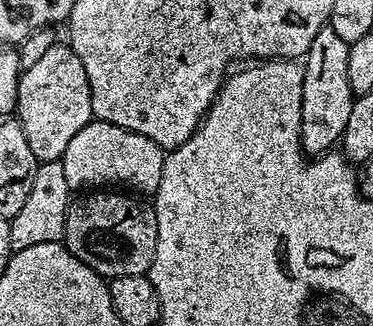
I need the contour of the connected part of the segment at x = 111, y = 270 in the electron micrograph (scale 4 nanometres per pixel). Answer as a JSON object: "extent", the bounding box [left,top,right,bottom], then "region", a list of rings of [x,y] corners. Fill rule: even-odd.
{"extent":[63,189,157,280],"region":[[[93,189],[82,195],[85,195],[82,199],[74,198],[69,204],[69,212],[65,218],[63,246],[98,275],[108,277],[110,280],[117,277],[145,275],[157,257],[156,210],[150,204],[148,207],[147,204],[132,199],[137,198],[132,194],[122,193],[117,189]]]}

